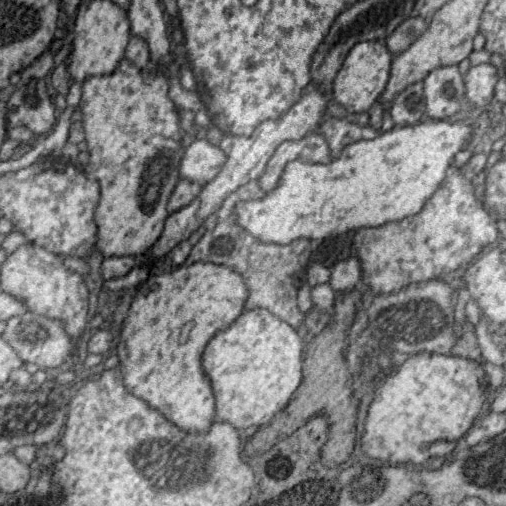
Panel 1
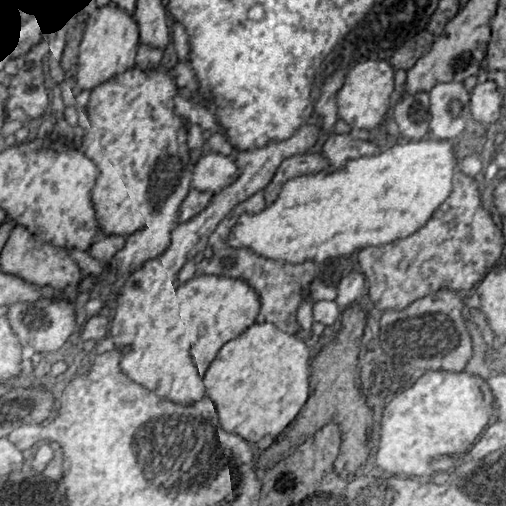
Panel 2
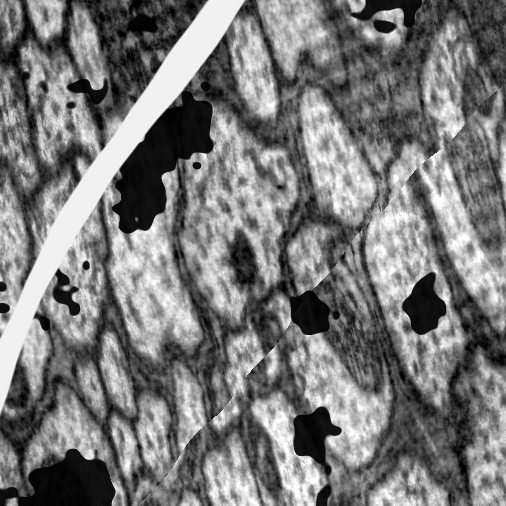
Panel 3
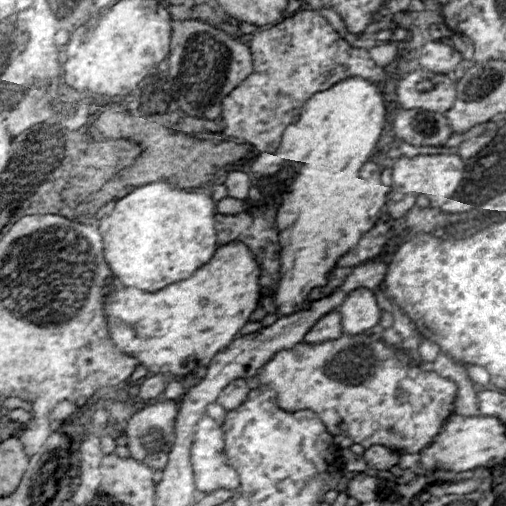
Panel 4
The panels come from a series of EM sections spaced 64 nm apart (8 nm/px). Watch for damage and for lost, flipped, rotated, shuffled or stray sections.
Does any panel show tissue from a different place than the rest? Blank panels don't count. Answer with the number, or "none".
3

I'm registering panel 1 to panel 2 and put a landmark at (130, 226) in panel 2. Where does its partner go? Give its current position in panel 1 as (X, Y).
(136, 241)

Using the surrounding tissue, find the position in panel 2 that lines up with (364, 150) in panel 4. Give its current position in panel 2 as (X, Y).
(379, 161)

